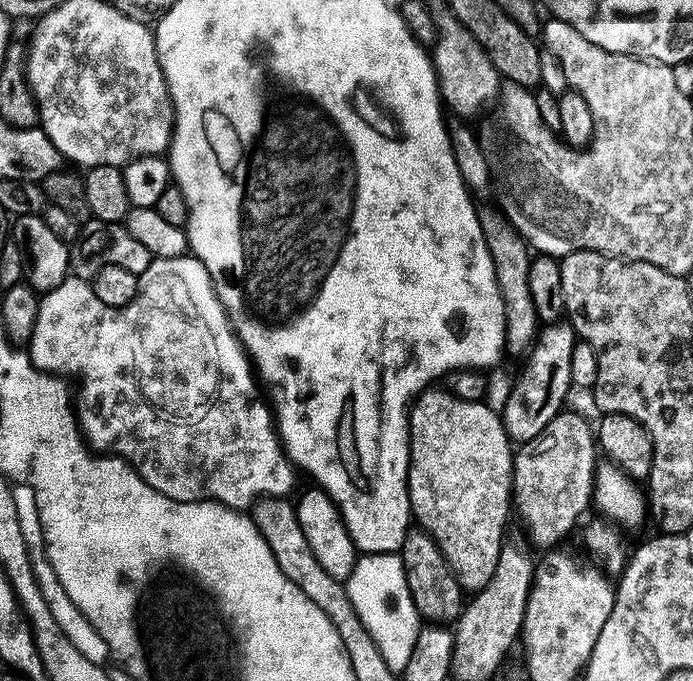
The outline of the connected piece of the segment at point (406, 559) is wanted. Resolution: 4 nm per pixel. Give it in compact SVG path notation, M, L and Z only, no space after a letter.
M419 526L409 527L398 555L402 558L404 577L417 617L436 626L448 626L455 622L462 611L462 589L430 533Z

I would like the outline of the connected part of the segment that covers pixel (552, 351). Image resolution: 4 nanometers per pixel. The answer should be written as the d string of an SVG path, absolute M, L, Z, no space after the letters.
M571 335L568 336L556 336L549 344L537 343L523 357L524 369L513 382L512 389L504 400L504 412L502 411L504 433L508 435L509 441L521 445L527 440L533 440L538 434L542 434L542 430L546 430L549 422L565 407L564 399L568 396L568 388L573 387L570 354L574 340Z

